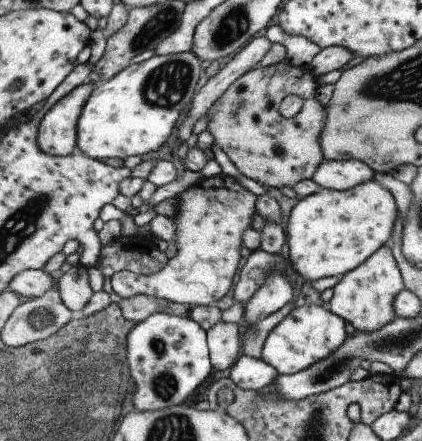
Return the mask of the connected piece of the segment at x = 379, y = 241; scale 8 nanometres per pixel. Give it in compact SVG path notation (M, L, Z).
M374 180L362 182L348 190L321 188L314 194L302 197L290 210L286 220L285 255L291 268L299 274L308 285L313 280L340 276L362 264L380 246L390 241L392 226L396 220L397 206L388 189Z

